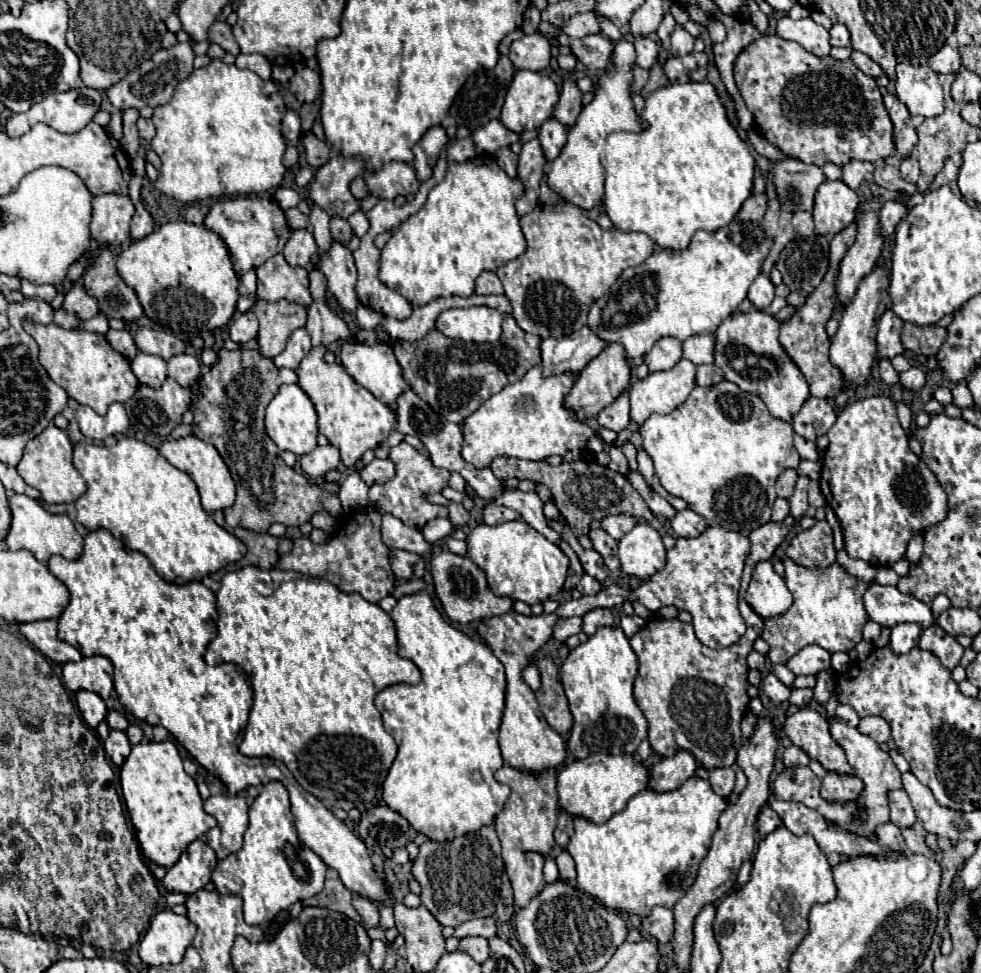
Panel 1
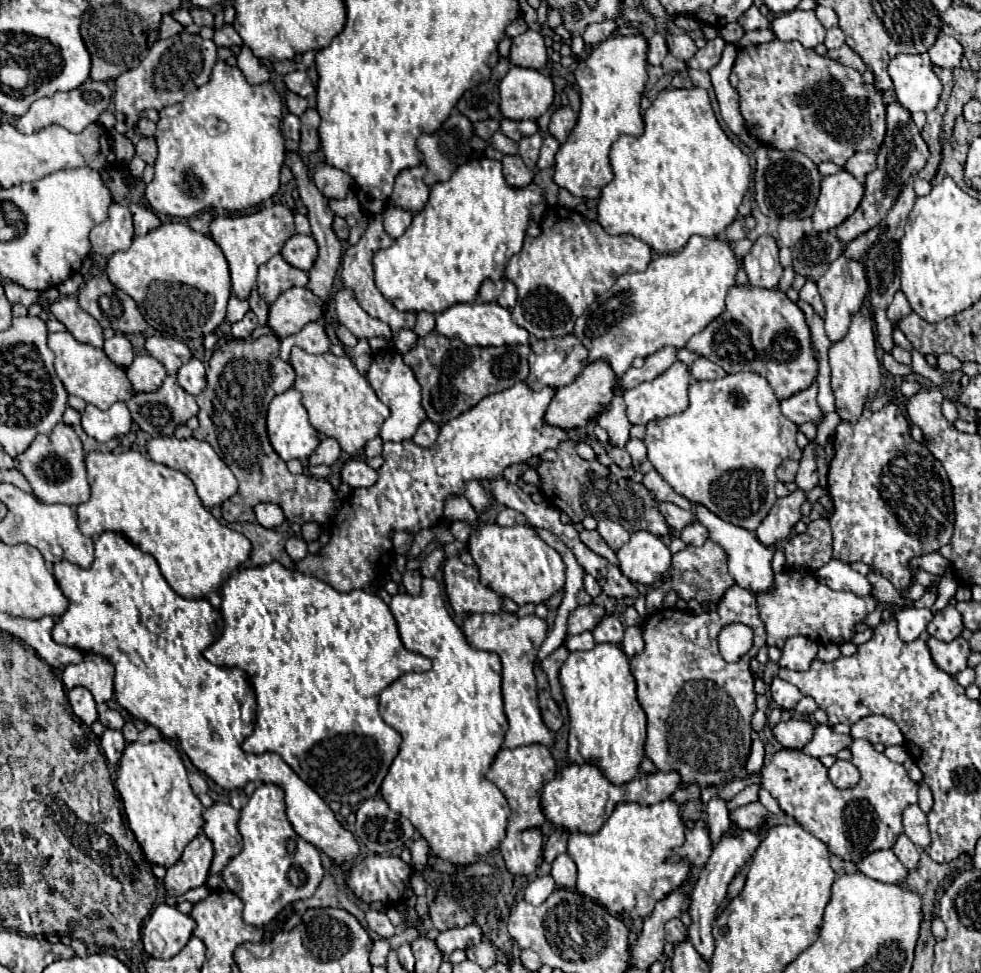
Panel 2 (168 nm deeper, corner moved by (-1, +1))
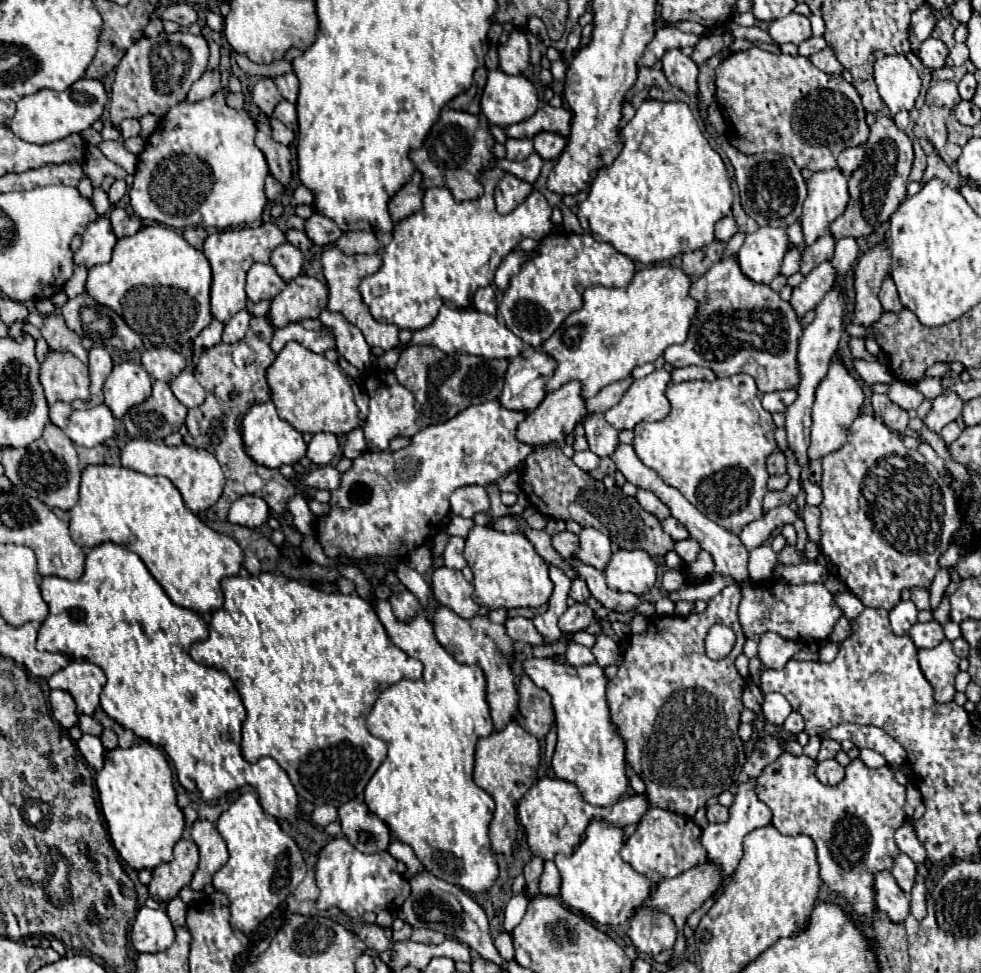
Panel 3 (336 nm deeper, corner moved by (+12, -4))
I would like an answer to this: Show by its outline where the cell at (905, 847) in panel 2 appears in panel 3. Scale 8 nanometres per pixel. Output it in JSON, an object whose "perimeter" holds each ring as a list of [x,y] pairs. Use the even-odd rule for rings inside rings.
{"perimeter":[[[897,854],[893,858],[893,868],[891,868],[891,874],[895,876],[897,884],[901,886],[901,890],[905,894],[911,892],[911,886],[915,882],[915,874],[917,874],[917,866],[911,858],[905,858],[905,854]]]}

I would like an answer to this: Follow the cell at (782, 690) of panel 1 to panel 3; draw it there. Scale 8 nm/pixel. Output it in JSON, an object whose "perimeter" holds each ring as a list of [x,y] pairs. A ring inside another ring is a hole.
{"perimeter":[[[769,692],[763,696],[763,716],[767,718],[767,722],[775,724],[775,726],[781,726],[785,722],[785,718],[789,716],[791,712],[791,706],[787,702],[787,698],[783,694],[777,694],[777,692]]]}

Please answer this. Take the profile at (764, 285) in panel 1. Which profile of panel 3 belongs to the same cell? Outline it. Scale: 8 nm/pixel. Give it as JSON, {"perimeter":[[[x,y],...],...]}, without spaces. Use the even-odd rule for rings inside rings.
{"perimeter":[[[763,226],[745,236],[737,254],[741,272],[759,284],[771,284],[781,270],[781,260],[787,252],[787,234],[783,228]]]}

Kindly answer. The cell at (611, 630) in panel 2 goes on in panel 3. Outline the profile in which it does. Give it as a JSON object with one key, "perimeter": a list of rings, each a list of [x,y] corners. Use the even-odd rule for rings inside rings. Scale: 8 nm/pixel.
{"perimeter":[[[597,634],[597,640],[595,640],[591,652],[597,658],[597,664],[605,668],[605,666],[609,666],[609,664],[613,664],[617,660],[619,644],[613,638],[605,636],[605,634]]]}

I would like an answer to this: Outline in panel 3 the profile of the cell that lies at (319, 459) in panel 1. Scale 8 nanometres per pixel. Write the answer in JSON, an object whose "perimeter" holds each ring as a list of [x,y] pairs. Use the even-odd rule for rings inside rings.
{"perimeter":[[[319,432],[313,436],[313,440],[307,446],[307,458],[319,466],[329,464],[337,454],[339,454],[339,442],[337,436],[333,434]]]}

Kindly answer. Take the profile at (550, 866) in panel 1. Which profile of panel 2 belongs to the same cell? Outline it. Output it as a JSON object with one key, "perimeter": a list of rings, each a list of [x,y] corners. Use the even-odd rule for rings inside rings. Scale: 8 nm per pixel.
{"perimeter":[[[550,875],[546,877],[536,877],[528,887],[526,887],[526,893],[524,893],[524,899],[532,905],[540,905],[542,901],[546,901],[546,897],[556,889],[554,885],[554,879]]]}

